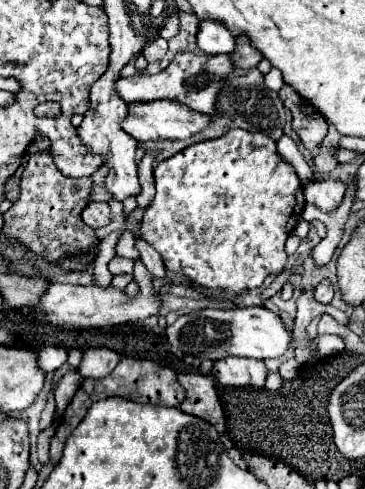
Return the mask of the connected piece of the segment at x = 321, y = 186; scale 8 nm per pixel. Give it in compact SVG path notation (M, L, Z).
M318 180L304 188L306 202L314 204L322 212L332 212L340 206L340 200L344 198L344 184L338 180Z

